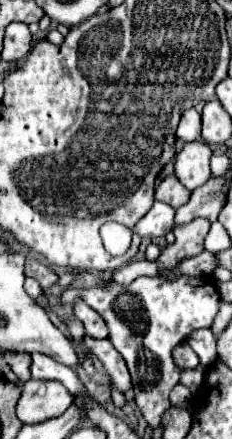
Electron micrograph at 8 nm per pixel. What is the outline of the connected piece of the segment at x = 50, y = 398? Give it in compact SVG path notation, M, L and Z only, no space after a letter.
M28 381L16 403L16 417L22 423L42 423L62 415L74 397L56 381Z

